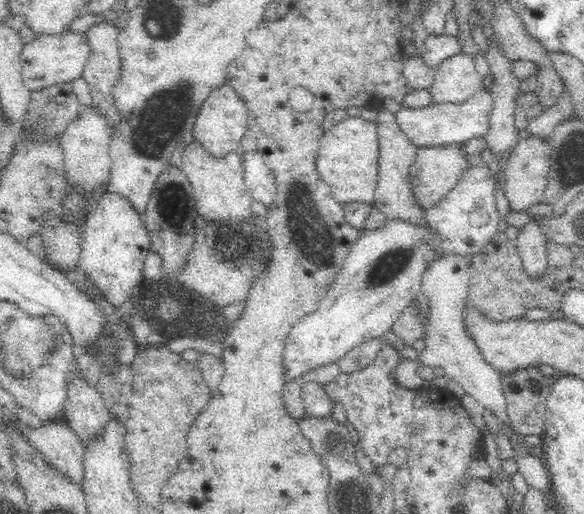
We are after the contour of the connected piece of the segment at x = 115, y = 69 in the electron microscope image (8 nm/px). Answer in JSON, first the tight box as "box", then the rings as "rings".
{"box":[79,18,119,122],"rings":[[[98,18],[93,23],[89,23],[83,31],[79,31],[81,38],[87,42],[89,46],[89,55],[81,67],[81,77],[87,81],[90,88],[92,103],[96,103],[100,107],[100,113],[104,113],[108,122],[117,119],[117,112],[113,110],[113,102],[111,102],[111,85],[117,79],[119,73],[119,48],[117,48],[118,27],[109,19]]]}

